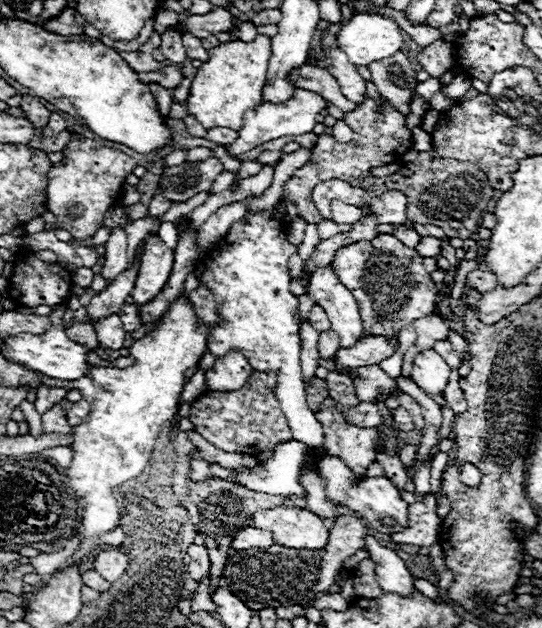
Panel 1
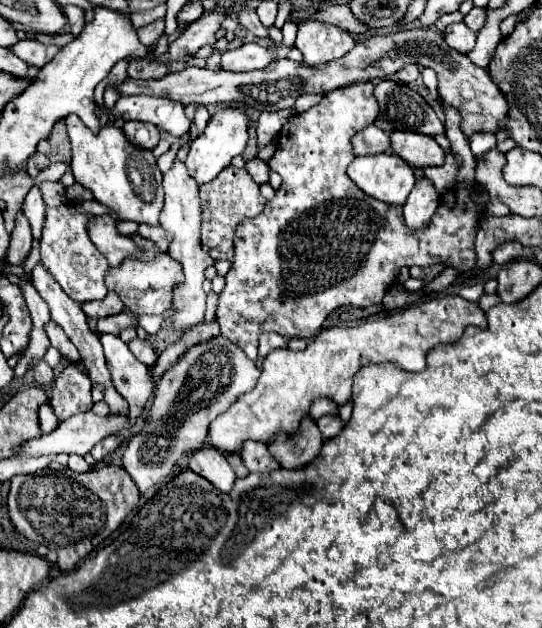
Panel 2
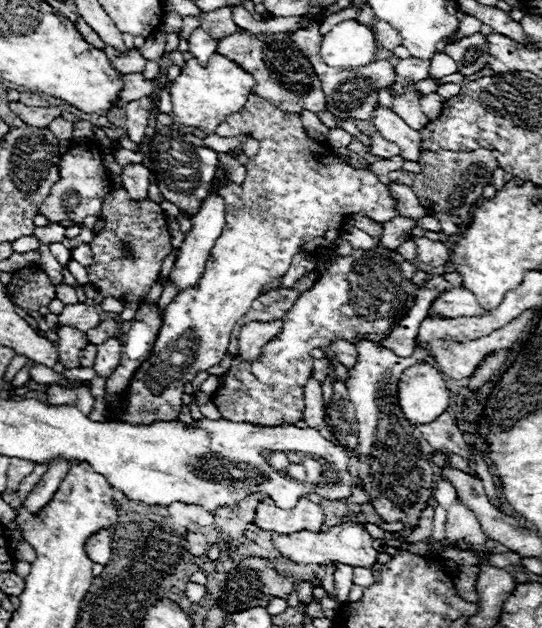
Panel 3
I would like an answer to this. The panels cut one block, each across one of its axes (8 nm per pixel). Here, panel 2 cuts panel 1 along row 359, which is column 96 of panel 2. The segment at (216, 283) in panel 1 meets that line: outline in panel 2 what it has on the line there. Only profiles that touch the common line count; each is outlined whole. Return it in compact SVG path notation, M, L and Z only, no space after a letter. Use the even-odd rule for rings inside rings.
M62 204L56 208L46 208L44 228L42 228L42 258L40 262L48 268L48 272L56 278L56 282L64 288L64 292L76 302L100 300L108 294L104 284L104 276L110 268L108 260L100 250L92 244L88 236L88 224L94 218L90 212L76 210L74 204Z

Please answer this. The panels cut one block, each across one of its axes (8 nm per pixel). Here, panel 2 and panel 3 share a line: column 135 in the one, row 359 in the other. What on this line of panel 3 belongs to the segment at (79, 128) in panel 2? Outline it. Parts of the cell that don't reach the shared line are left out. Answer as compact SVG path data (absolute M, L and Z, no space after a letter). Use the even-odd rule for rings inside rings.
M250 94L246 108L230 116L230 120L222 122L216 128L216 134L222 138L232 138L236 134L252 134L260 142L258 154L248 160L246 164L246 180L244 184L236 186L230 182L226 188L220 190L220 196L226 202L226 226L220 238L210 252L210 262L206 262L206 270L200 276L200 282L188 290L180 290L178 296L166 306L162 316L162 326L150 356L142 362L142 366L134 372L126 396L124 408L112 410L110 418L114 422L130 422L130 424L152 424L156 420L176 420L182 408L182 394L184 384L192 382L194 376L202 370L216 366L226 350L228 340L234 324L250 310L254 298L258 298L260 288L282 278L292 262L296 252L312 252L314 248L324 250L330 248L340 236L340 228L346 216L362 214L374 222L390 222L398 216L396 200L390 194L390 188L382 184L374 174L364 170L354 170L338 160L328 144L314 142L306 136L300 115L294 112L282 112L274 104Z

